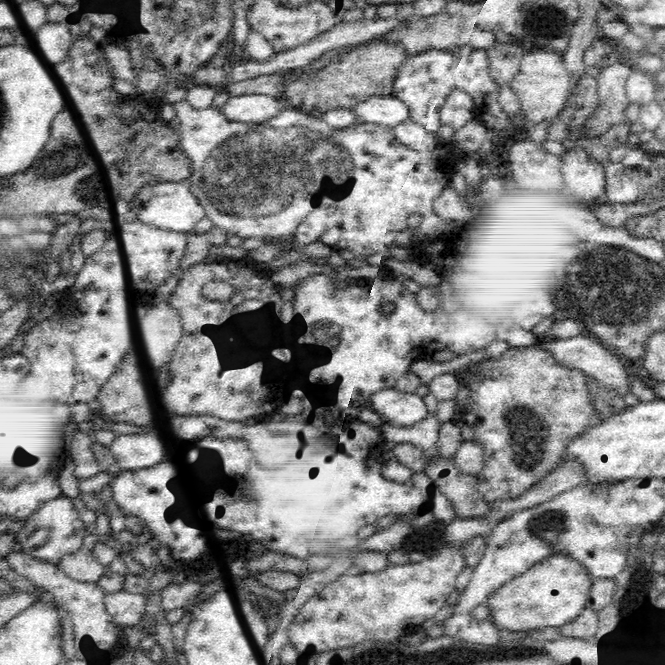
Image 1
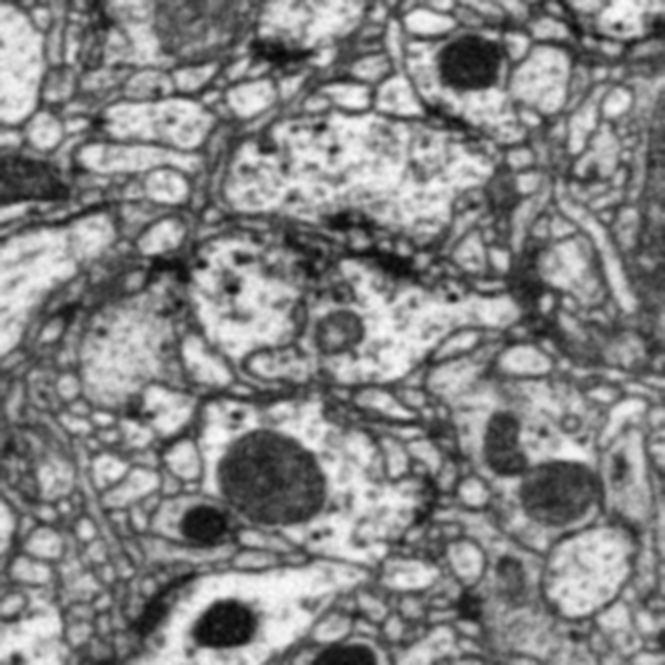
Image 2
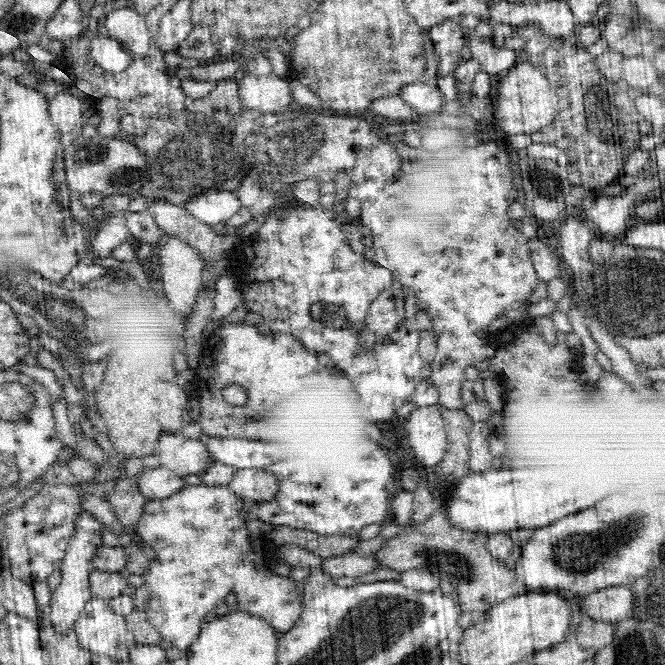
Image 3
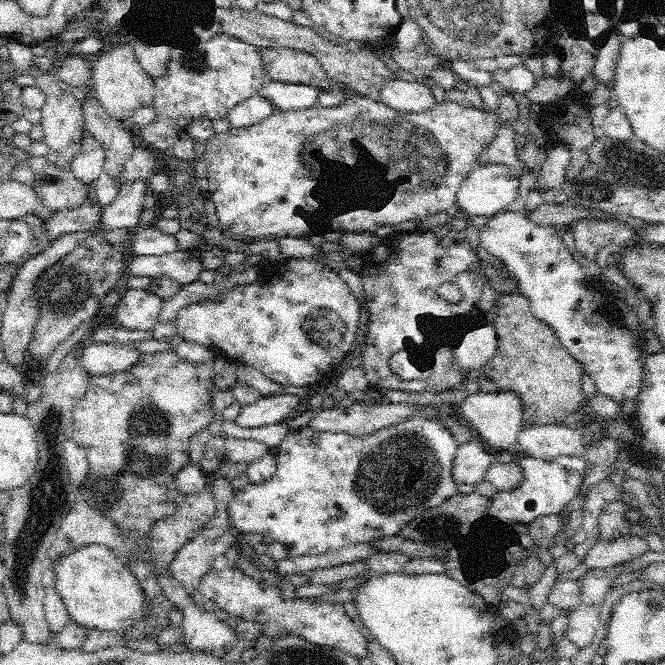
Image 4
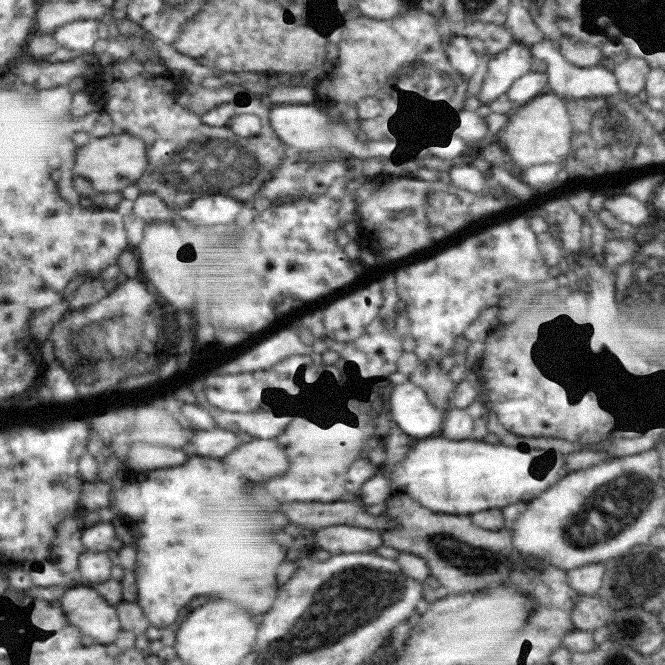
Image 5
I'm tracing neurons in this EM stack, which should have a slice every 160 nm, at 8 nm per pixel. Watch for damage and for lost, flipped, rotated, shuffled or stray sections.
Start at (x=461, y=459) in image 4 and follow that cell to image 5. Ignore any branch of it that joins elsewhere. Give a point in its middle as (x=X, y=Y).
(x=261, y=461)

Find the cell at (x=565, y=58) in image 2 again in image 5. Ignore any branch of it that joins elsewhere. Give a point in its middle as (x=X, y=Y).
(x=541, y=132)

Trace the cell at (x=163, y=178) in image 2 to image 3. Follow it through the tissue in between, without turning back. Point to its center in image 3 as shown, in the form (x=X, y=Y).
(x=215, y=209)

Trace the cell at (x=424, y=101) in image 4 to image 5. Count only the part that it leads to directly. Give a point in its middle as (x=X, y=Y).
(x=303, y=129)

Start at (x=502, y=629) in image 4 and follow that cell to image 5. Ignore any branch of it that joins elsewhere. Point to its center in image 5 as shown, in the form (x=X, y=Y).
(x=216, y=637)

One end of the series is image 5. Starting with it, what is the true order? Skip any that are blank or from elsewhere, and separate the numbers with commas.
5, 3, 1, 4, 2

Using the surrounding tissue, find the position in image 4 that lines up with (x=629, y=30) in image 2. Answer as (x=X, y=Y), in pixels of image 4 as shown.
(x=35, y=30)

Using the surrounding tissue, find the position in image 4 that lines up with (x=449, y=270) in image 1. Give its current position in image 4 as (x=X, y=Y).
(x=209, y=277)

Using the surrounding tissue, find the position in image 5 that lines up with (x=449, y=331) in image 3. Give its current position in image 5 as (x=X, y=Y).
(x=429, y=304)

